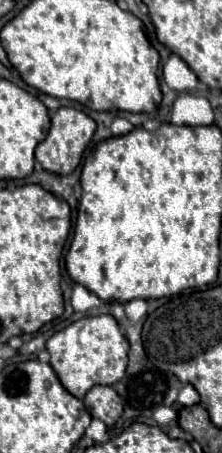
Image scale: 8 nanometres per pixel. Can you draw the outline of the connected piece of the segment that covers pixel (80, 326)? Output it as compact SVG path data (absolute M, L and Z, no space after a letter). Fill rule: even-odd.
M97 315L97 317L83 317L65 327L63 331L55 333L47 341L47 351L51 355L49 363L53 365L63 387L71 395L83 399L93 385L113 385L125 375L129 343L121 333L115 317Z

